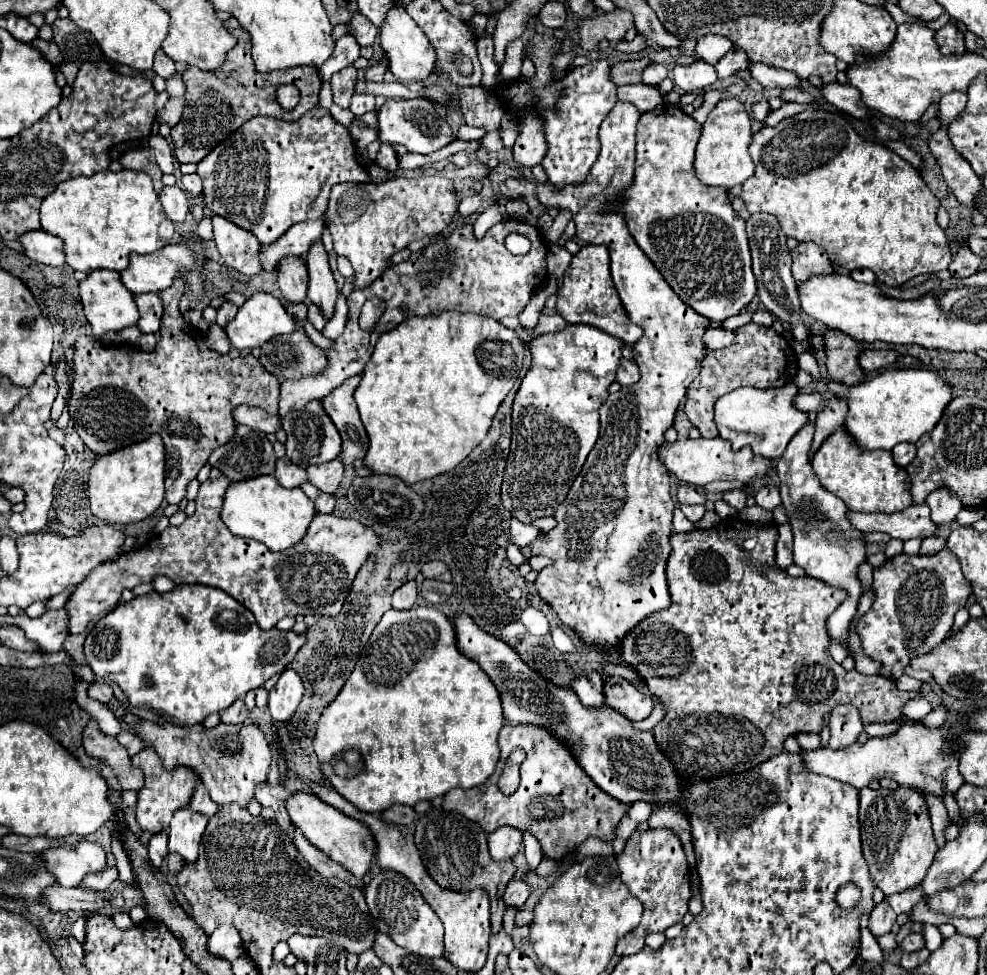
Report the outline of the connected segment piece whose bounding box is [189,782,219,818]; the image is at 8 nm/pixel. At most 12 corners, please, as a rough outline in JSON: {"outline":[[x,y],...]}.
{"outline":[[197,782],[189,810],[211,818],[219,806],[211,802],[207,788]]}

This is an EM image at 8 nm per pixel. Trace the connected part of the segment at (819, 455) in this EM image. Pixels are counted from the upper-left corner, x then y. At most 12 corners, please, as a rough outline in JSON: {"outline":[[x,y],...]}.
{"outline":[[845,428],[811,458],[849,510],[911,506],[889,452],[859,450]]}

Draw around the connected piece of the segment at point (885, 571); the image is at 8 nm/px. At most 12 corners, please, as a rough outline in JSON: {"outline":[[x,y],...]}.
{"outline":[[947,548],[873,570],[857,622],[897,680],[947,638],[971,586]]}

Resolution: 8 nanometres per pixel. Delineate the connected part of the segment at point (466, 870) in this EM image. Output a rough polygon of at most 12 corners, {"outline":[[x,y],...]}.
{"outline":[[457,812],[419,816],[415,846],[453,892],[483,888],[491,932],[516,872],[495,862],[487,832]]}

